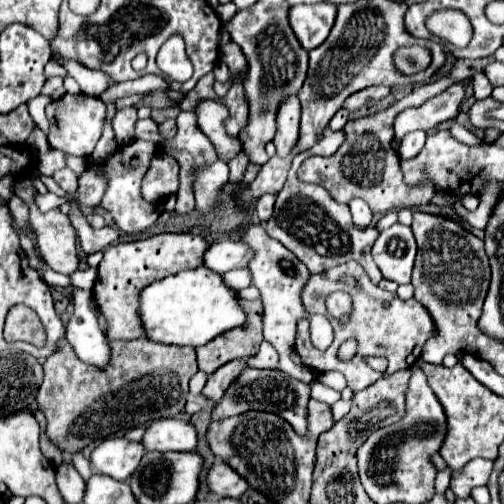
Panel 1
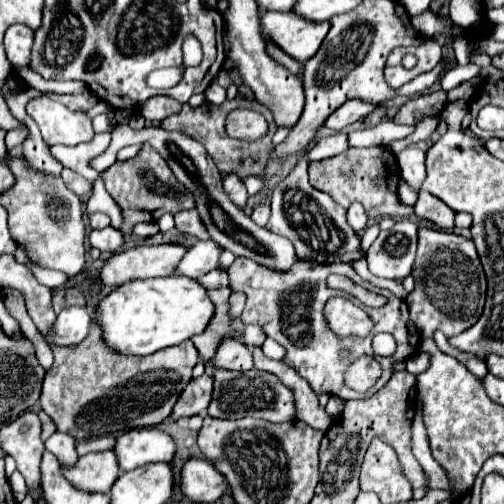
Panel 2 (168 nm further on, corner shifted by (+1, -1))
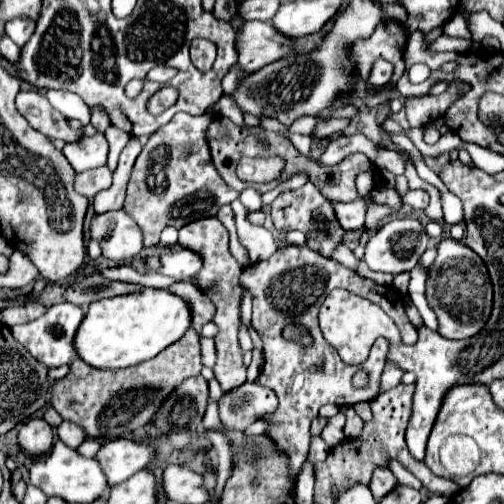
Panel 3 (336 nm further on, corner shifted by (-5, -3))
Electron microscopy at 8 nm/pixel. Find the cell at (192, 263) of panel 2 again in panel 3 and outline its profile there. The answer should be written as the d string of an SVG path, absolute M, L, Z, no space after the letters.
M187 249L163 253L163 255L159 255L159 261L163 263L163 269L159 273L173 277L175 281L189 279L201 269L201 257L195 255L193 251L187 251Z

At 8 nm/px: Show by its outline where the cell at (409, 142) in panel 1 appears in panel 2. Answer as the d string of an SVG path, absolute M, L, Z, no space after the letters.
M411 145L397 155L397 165L399 165L401 177L411 187L417 189L417 185L421 185L421 181L425 179L425 151Z

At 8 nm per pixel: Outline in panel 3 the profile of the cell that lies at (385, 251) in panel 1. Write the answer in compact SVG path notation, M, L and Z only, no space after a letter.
M413 217L391 219L365 245L365 263L369 265L371 271L381 271L381 273L391 273L391 275L411 271L419 263L421 255L425 253L427 241L429 241L429 235L417 219Z

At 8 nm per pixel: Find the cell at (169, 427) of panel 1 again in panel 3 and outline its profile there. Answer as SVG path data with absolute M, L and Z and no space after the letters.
M113 439L101 445L95 459L99 459L103 473L107 475L107 483L113 487L149 467L155 459L155 449L147 443L137 443L131 439Z

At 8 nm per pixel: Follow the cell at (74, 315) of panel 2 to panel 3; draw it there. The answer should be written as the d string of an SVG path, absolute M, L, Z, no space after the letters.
M57 303L51 305L39 319L25 323L25 325L15 325L11 327L13 337L45 367L53 369L53 367L61 367L67 365L73 357L75 357L75 347L73 347L73 337L77 333L79 323L83 321L85 313L81 307L73 305L73 303Z

